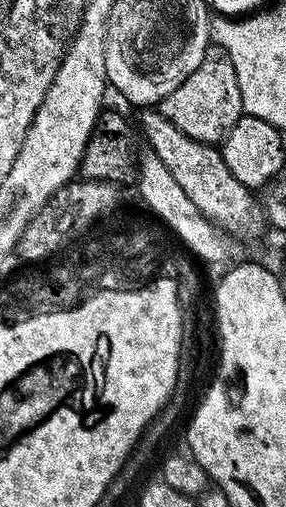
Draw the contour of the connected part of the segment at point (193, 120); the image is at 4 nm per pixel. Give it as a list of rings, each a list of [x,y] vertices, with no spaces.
[[[217,46],[207,48],[204,62],[200,62],[200,66],[196,66],[196,70],[192,70],[192,74],[188,74],[188,78],[184,78],[184,82],[180,82],[180,86],[176,86],[176,90],[172,90],[172,94],[168,94],[168,98],[162,100],[160,110],[164,118],[168,118],[168,122],[172,122],[176,130],[188,134],[188,138],[198,140],[201,144],[217,145],[244,115],[240,82],[236,82],[236,66],[232,66],[232,58],[228,58],[228,54],[222,48]]]

